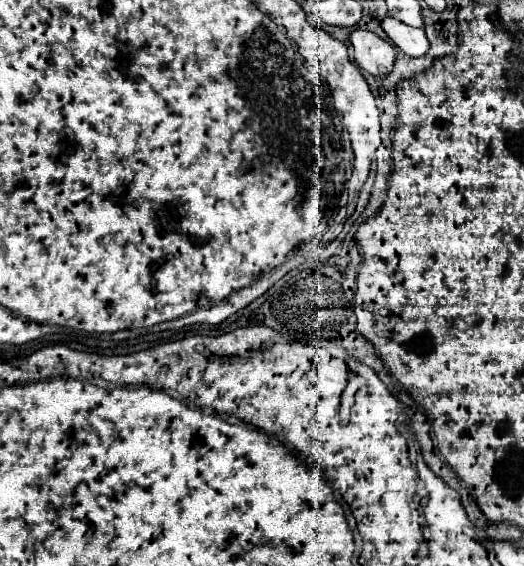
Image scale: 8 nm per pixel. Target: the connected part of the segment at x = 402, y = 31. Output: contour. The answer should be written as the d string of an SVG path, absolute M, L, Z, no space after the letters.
M385 17L381 21L381 27L405 55L423 57L429 51L429 39L421 29L413 29L393 17Z

